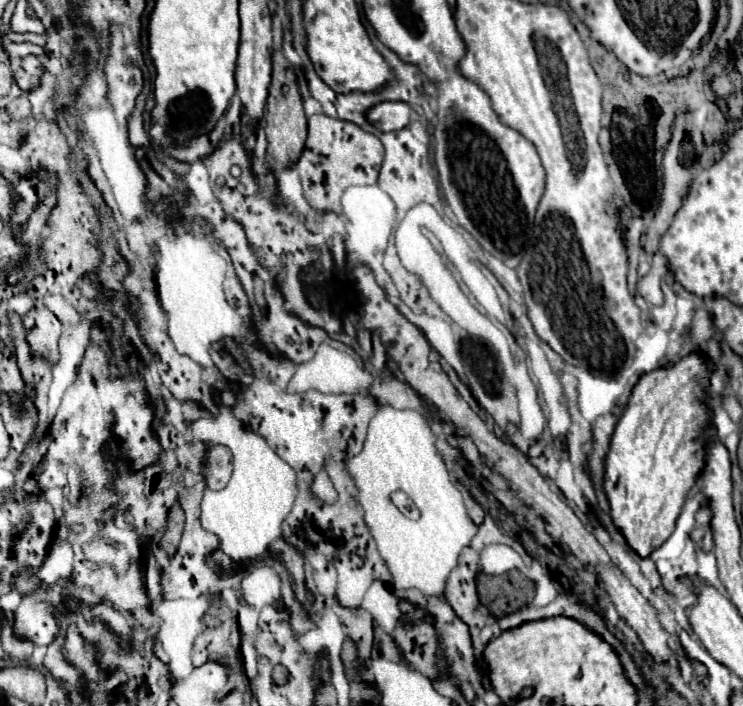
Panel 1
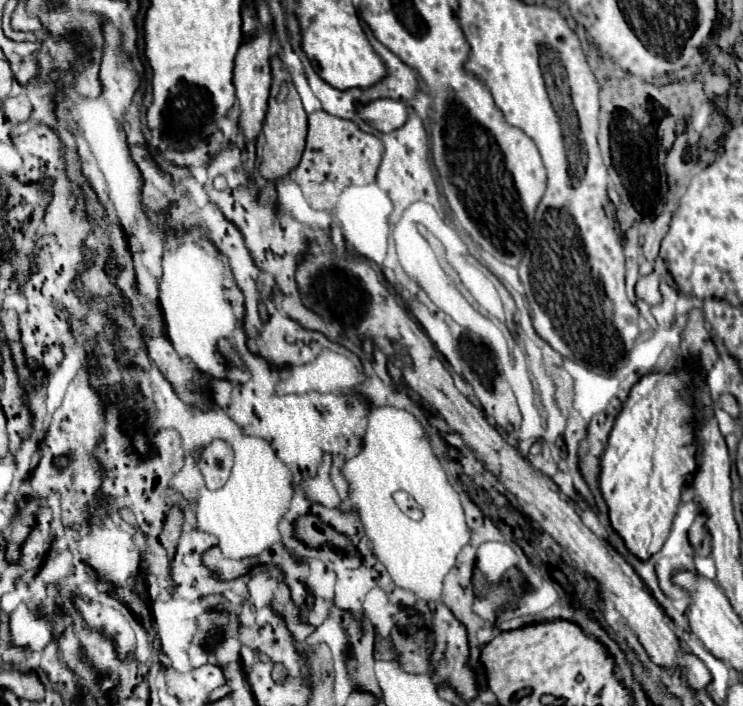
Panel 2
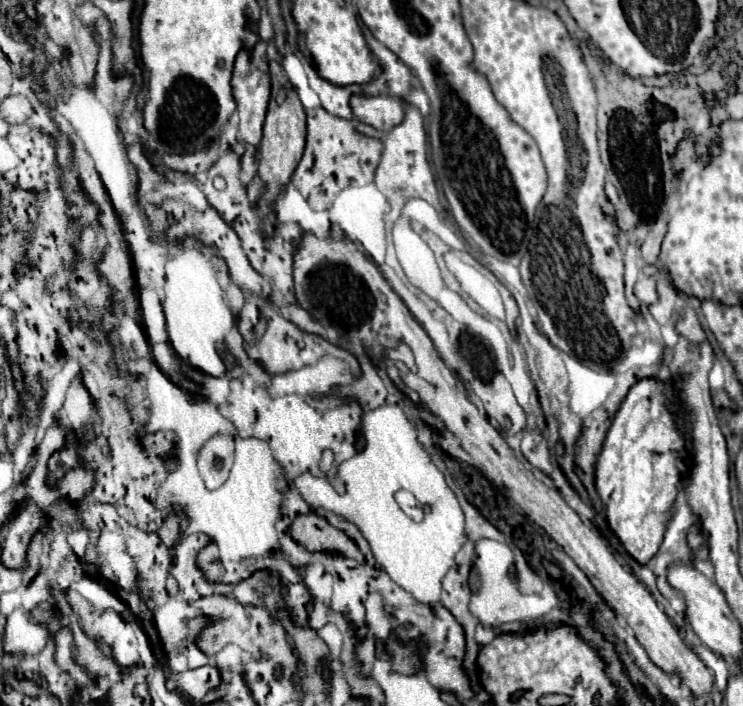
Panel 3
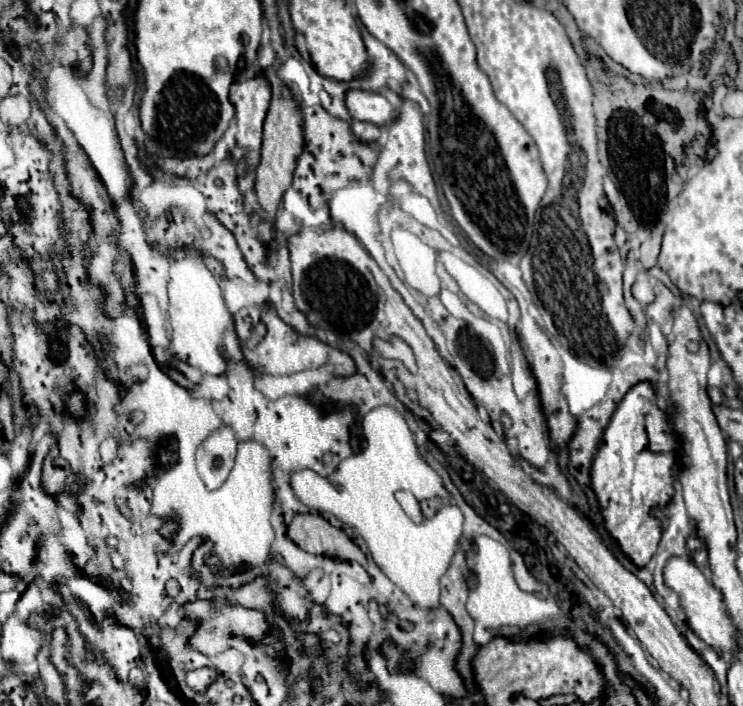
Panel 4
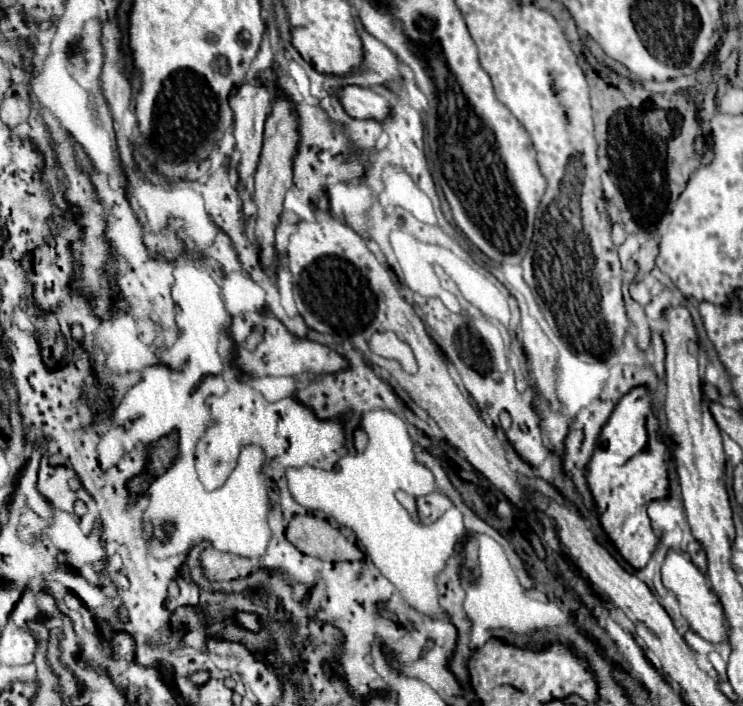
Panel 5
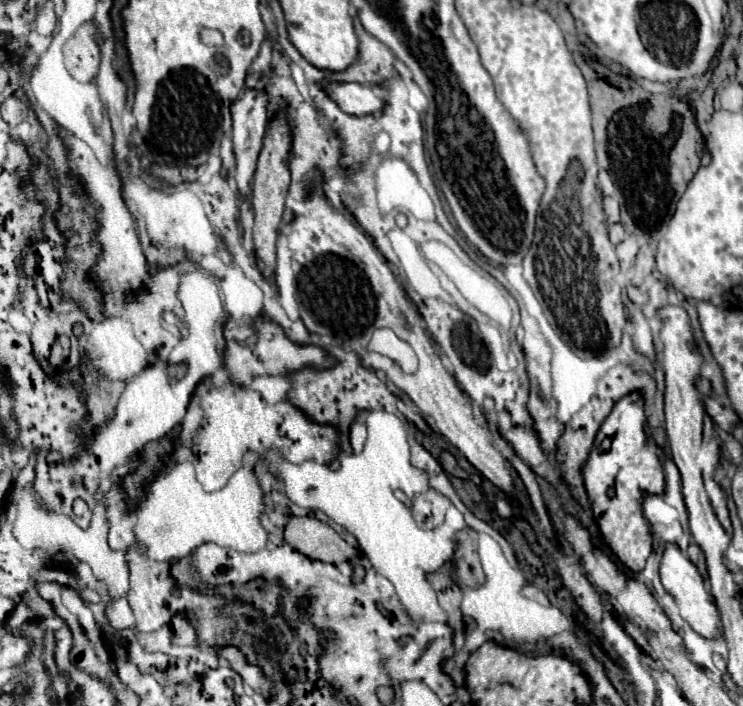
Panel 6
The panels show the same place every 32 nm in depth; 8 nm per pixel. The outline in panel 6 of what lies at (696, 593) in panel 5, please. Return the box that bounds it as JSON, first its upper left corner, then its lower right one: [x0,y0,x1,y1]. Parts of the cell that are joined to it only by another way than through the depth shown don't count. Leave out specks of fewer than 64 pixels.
[660,544,720,638]

